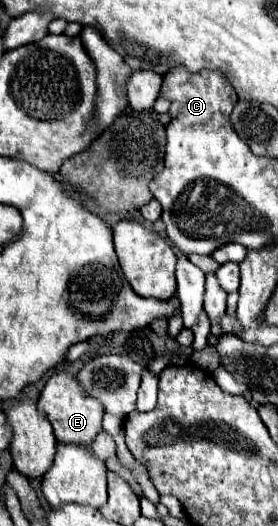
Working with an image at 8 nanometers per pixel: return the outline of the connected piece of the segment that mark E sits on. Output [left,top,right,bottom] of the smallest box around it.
[37,372,105,444]

